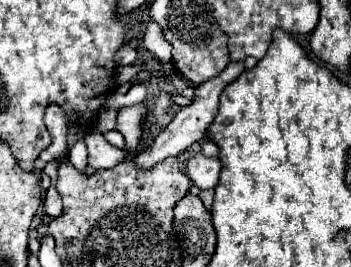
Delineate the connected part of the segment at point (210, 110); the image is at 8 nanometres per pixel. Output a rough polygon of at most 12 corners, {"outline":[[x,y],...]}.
{"outline":[[231,62],[195,90],[191,106],[135,156],[143,170],[205,138],[221,92],[241,76]]}

